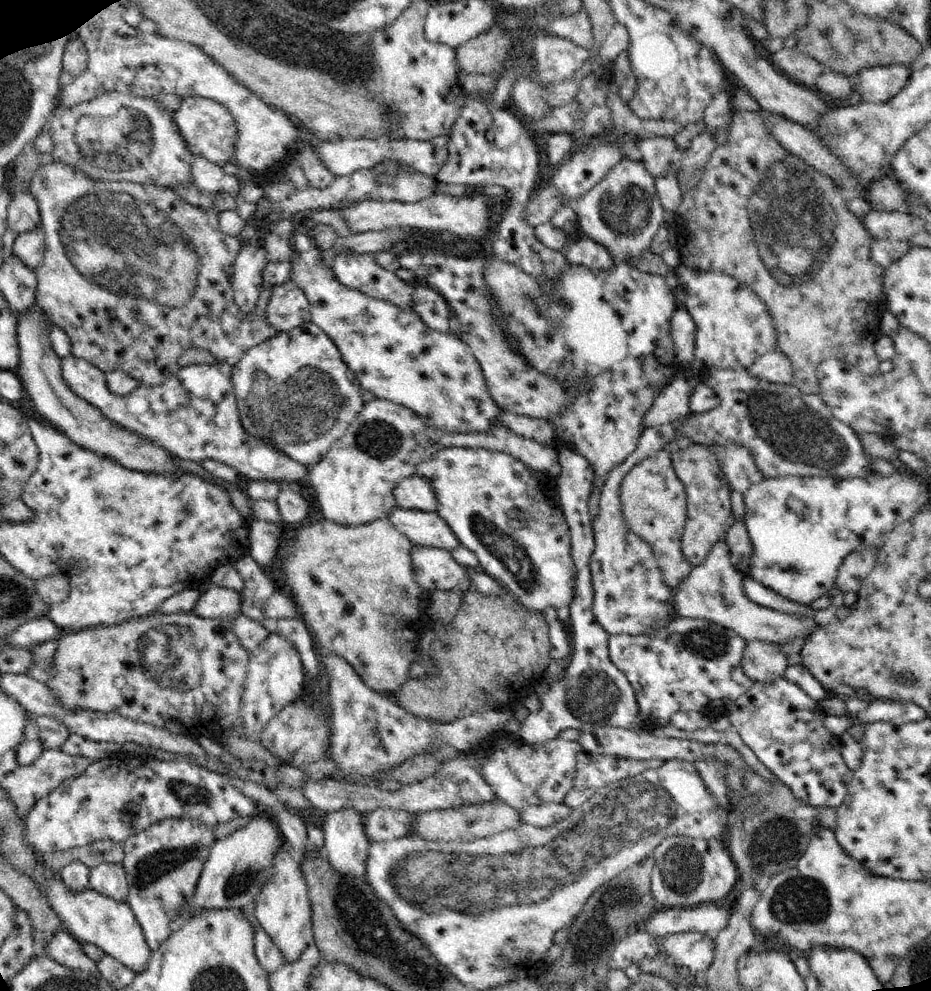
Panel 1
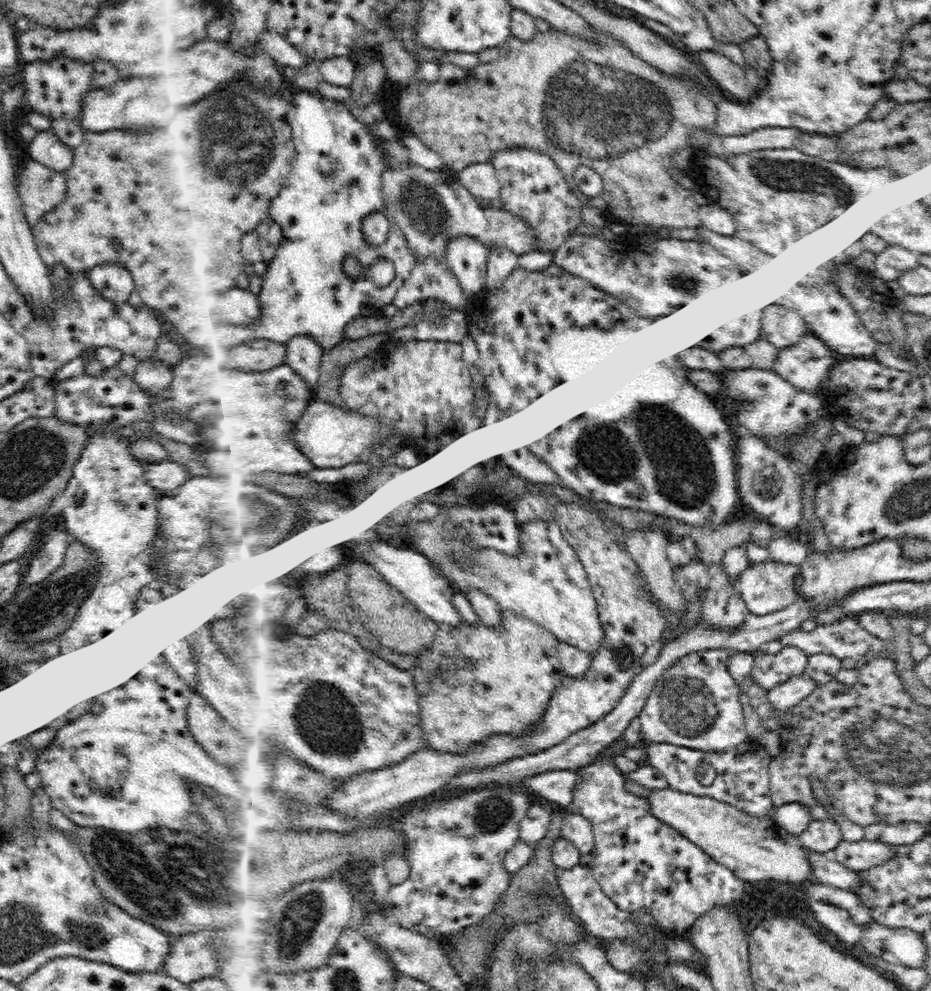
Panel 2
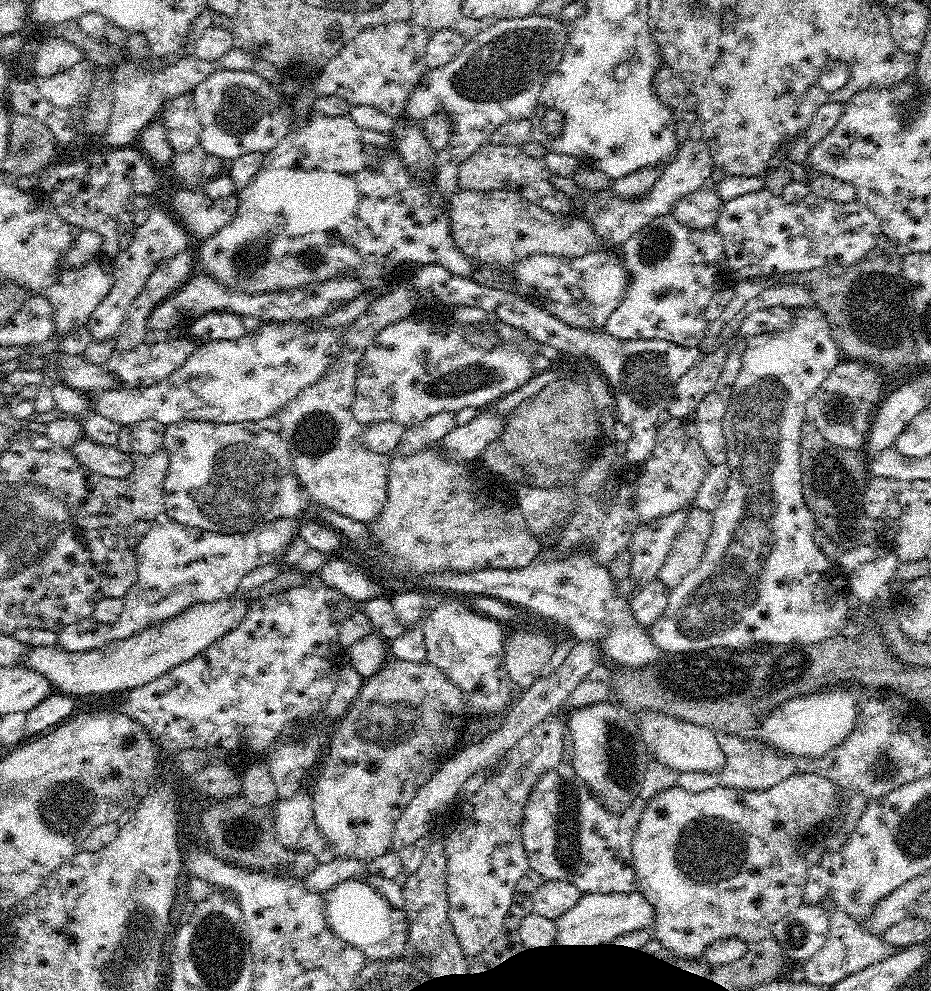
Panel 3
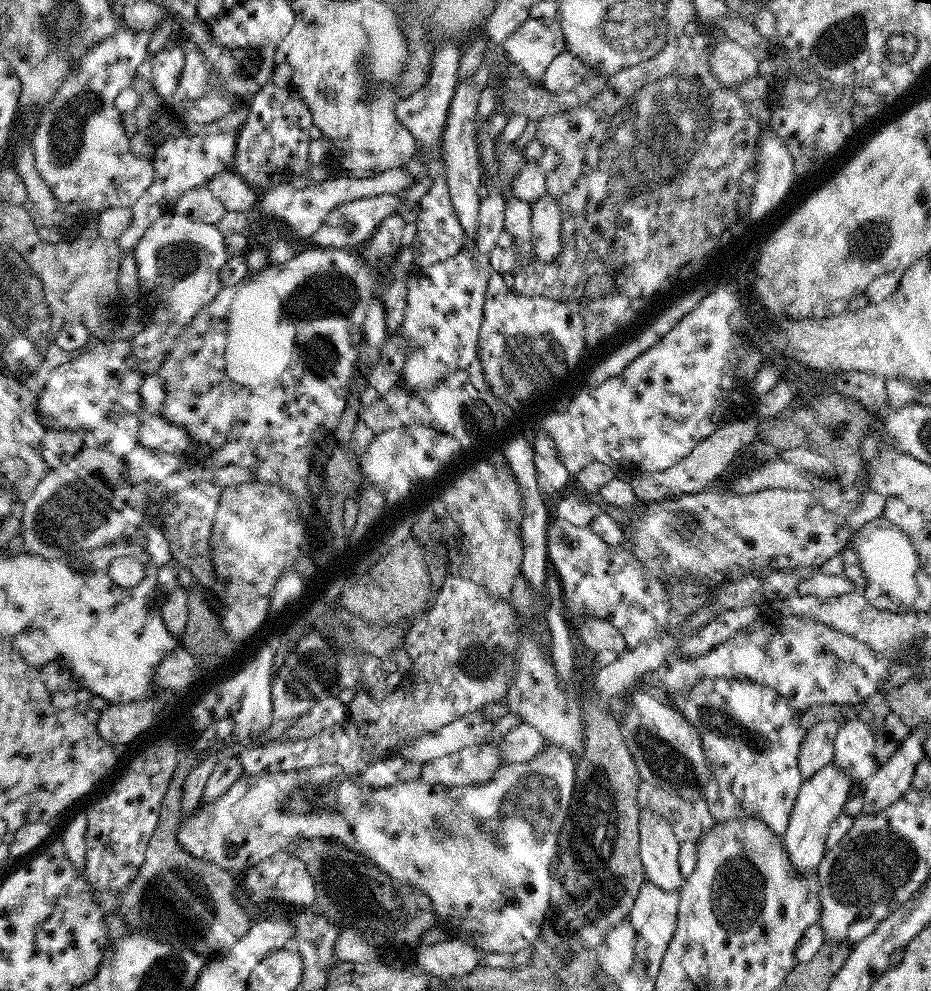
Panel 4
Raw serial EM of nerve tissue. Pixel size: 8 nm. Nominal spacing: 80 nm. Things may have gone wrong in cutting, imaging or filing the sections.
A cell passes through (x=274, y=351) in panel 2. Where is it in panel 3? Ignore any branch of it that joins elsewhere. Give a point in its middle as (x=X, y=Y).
(x=699, y=210)

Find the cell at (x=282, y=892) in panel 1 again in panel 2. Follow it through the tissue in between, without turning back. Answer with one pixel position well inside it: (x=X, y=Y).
(x=192, y=957)

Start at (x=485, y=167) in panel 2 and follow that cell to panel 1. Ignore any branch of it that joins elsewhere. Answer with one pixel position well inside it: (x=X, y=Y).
(x=775, y=367)

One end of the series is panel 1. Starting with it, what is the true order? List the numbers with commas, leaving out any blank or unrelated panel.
1, 3, 4, 2

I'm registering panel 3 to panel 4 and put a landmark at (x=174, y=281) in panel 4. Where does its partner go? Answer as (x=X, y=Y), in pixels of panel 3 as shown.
(x=258, y=112)

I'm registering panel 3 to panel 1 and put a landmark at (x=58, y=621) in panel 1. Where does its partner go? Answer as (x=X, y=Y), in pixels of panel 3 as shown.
(x=294, y=800)

